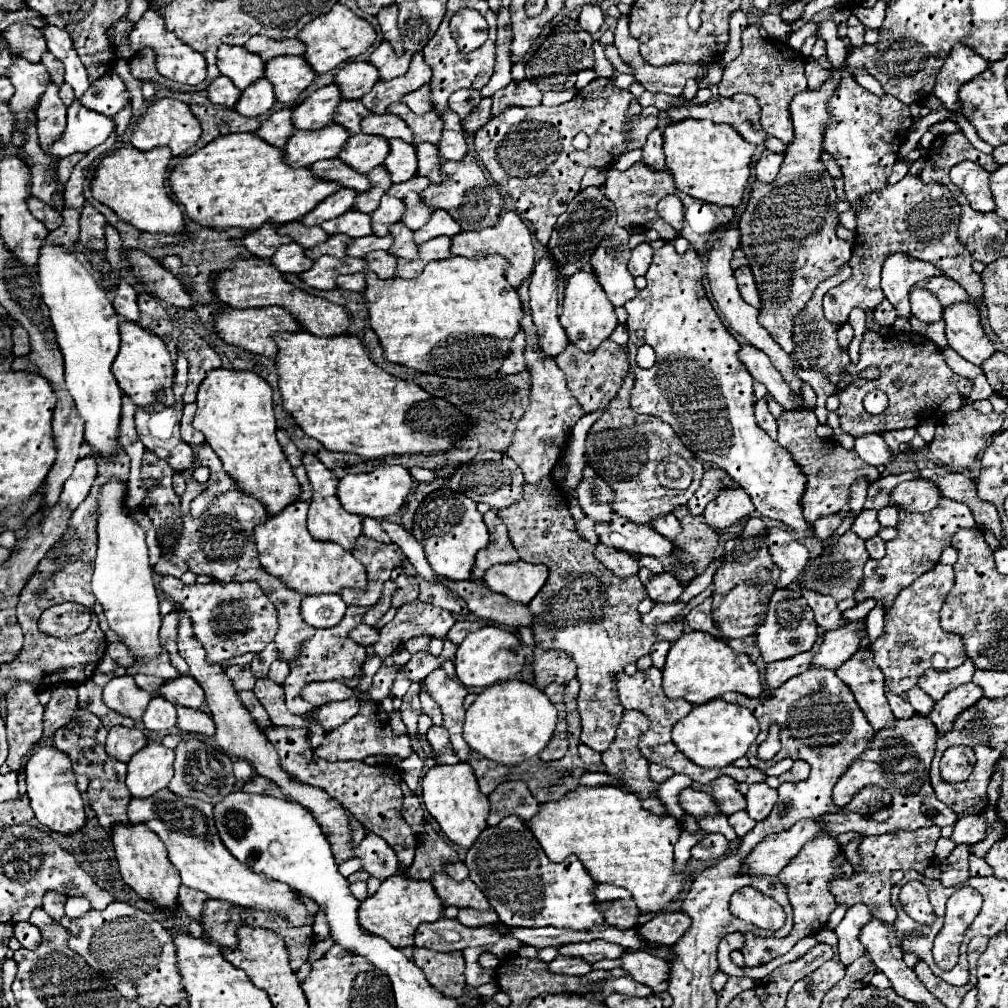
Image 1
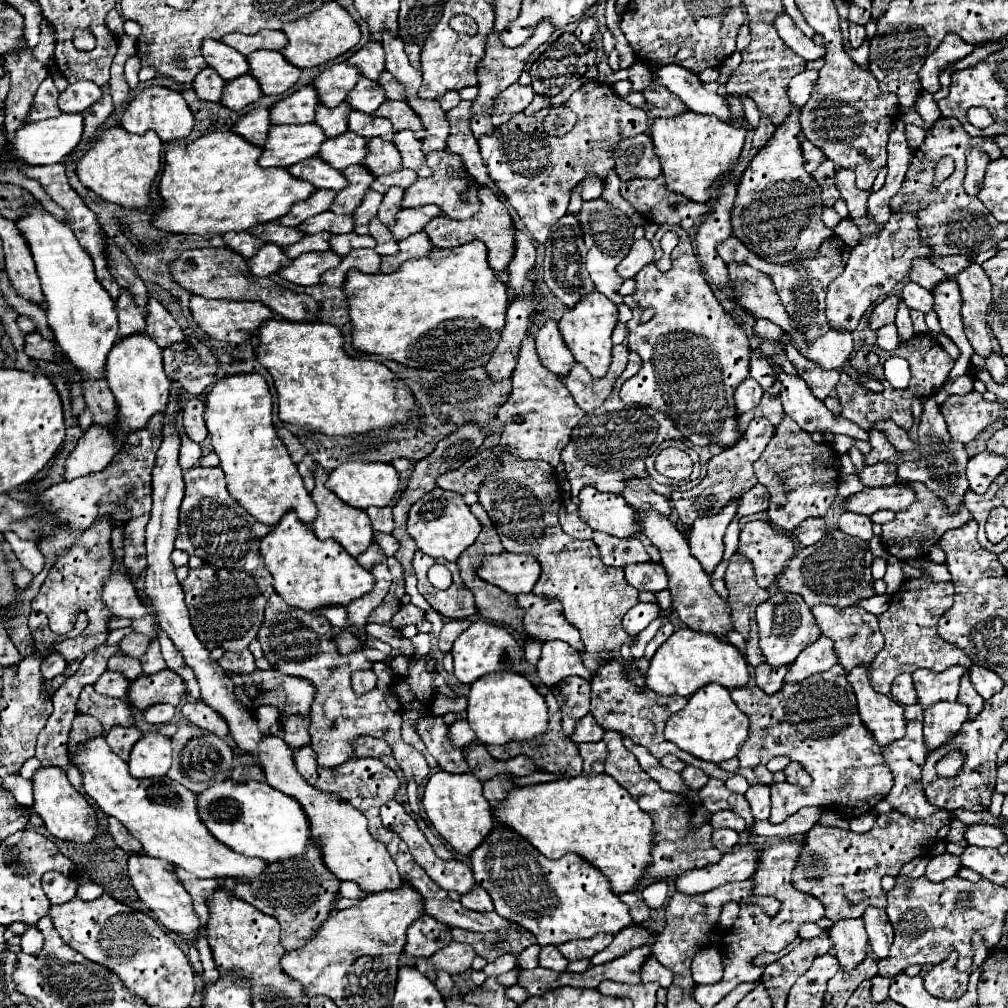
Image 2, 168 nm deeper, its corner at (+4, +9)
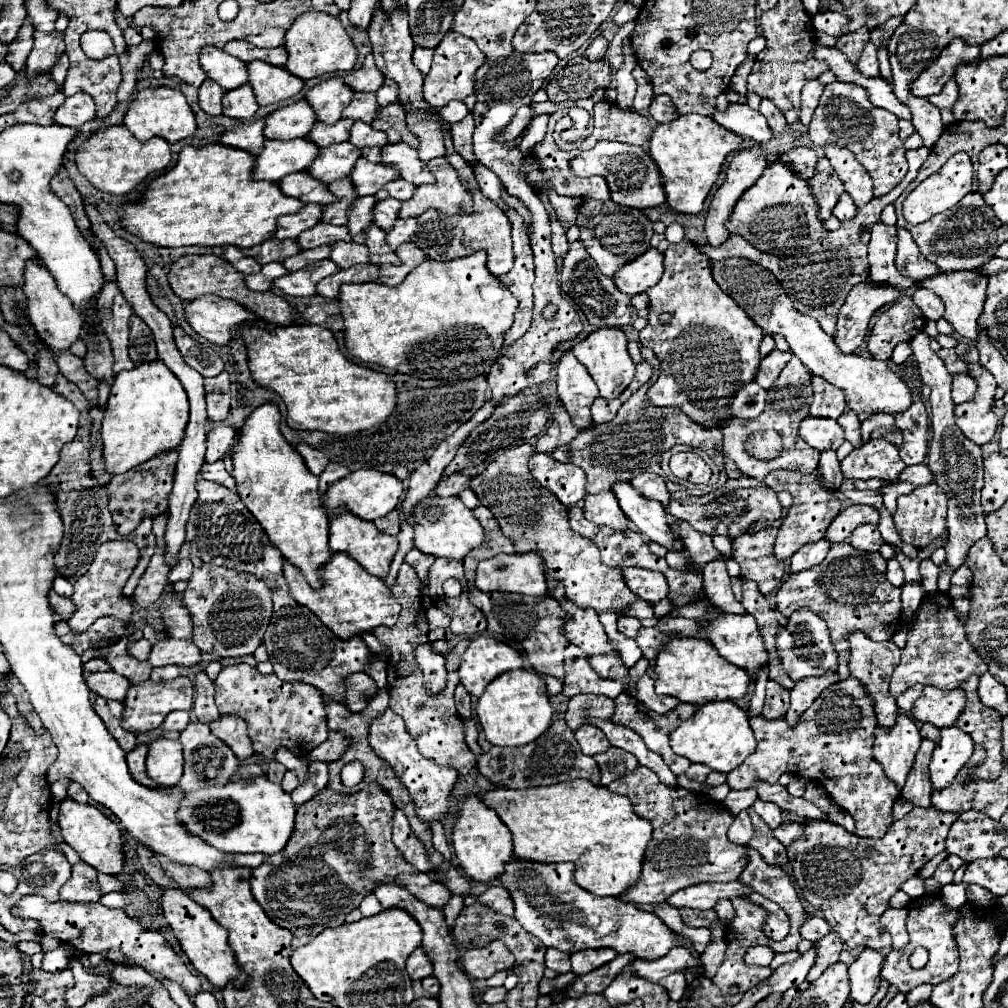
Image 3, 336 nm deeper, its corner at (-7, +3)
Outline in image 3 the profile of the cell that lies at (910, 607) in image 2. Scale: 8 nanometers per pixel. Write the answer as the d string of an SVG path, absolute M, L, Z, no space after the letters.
M926 596L914 614L914 626L908 632L908 644L902 650L902 660L896 666L892 680L890 680L890 694L900 696L908 686L922 684L922 686L936 686L940 690L954 690L958 688L968 676L984 674L988 670L986 662L978 656L976 648L966 640L964 626L956 616L954 606L946 596L936 596L934 602L938 612L926 612Z

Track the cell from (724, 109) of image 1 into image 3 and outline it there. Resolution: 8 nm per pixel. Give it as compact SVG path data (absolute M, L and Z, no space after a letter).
M666 94L656 96L650 104L650 114L656 122L672 122L674 118L678 118L678 114L674 112L674 106L670 102L670 98Z

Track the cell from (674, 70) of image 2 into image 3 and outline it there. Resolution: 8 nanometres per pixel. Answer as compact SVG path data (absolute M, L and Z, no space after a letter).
M730 104L726 112L716 110L714 120L738 136L750 136L758 144L772 140L766 118L758 110L752 110L748 104Z

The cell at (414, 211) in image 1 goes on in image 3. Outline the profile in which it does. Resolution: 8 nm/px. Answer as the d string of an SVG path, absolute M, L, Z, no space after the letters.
M384 198L384 200L376 200L374 212L372 212L372 222L378 224L378 228L382 228L384 232L390 232L390 228L394 226L394 220L398 218L398 208L400 208L400 200L394 198Z

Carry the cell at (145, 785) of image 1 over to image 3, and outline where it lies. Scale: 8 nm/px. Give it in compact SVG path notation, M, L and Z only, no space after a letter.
M158 738L150 744L146 768L148 776L158 786L176 786L182 776L182 744L166 738Z

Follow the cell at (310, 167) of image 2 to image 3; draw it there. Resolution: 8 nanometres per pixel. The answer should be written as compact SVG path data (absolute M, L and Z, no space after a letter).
M294 172L290 176L284 176L282 180L278 180L278 186L280 186L282 194L286 194L290 198L298 198L304 204L326 206L326 204L330 204L330 200L334 200L334 196L326 188L326 184L322 184L320 180L314 180L306 172Z

